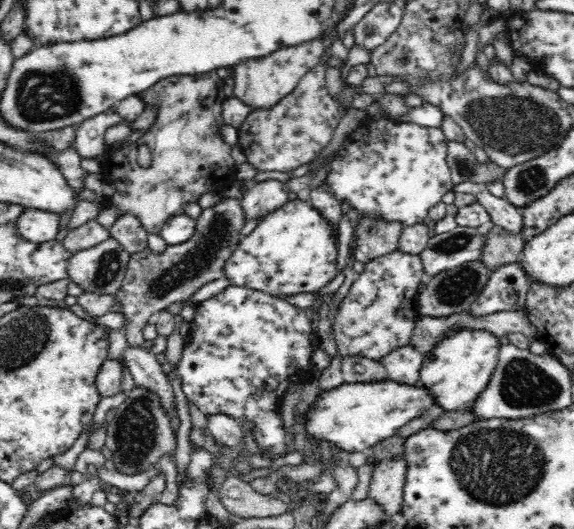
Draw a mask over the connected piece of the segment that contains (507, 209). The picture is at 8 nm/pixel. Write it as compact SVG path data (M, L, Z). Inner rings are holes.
M489 191L477 194L482 207L490 214L491 225L501 226L507 233L523 237L523 215L503 197L493 196Z

